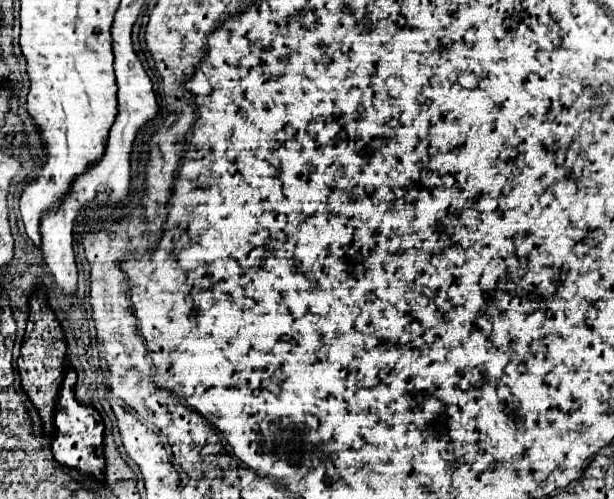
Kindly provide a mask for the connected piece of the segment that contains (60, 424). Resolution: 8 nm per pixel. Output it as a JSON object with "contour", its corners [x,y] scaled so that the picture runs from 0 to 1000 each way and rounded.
{"contour":[[[107,731],[104,764],[98,772],[98,788],[91,796],[91,828],[88,828],[88,876],[85,876],[85,904],[91,924],[101,932],[127,940],[134,952],[153,952],[160,960],[169,956],[169,900],[166,900],[166,876],[169,876],[169,848],[163,828],[150,812],[134,812],[121,792],[124,772],[124,743],[117,731]]]}

